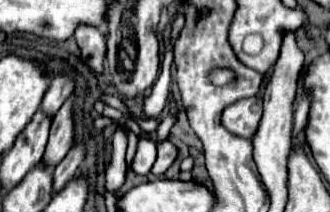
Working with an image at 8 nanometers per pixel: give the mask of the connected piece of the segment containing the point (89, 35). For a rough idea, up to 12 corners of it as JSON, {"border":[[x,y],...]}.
{"border":[[77,25],[81,57],[103,73],[105,35],[97,27]]}

